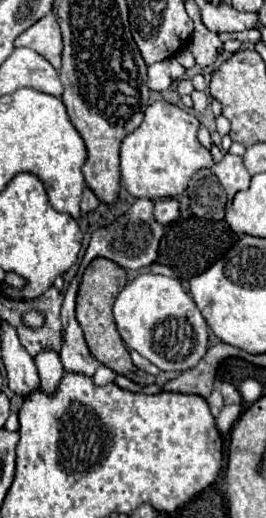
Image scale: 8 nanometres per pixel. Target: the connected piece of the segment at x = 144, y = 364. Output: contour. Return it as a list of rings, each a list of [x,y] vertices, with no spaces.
[[[130,351],[130,357],[132,357],[132,363],[134,363],[140,371],[146,371],[146,373],[150,373],[150,375],[158,375],[158,373],[160,373],[160,369],[158,369],[156,365],[152,365],[148,359],[144,359],[144,357],[138,355],[136,351]]]

